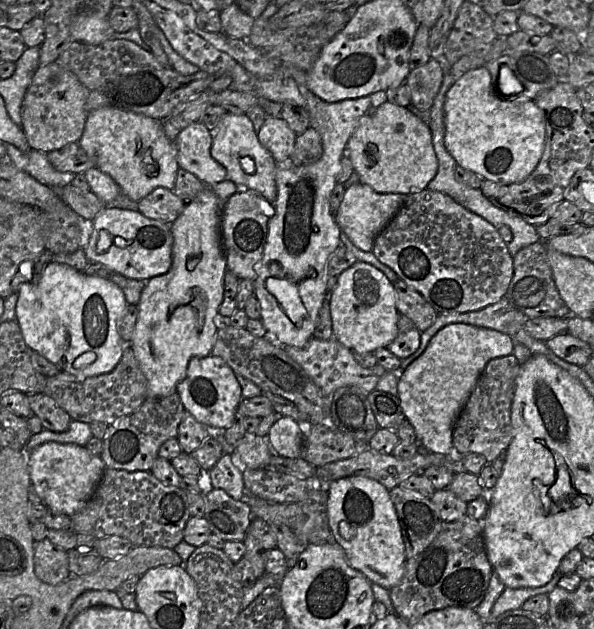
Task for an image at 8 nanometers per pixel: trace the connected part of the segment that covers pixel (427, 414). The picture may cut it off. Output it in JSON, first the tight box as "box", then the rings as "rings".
{"box":[398,324,515,454],"rings":[[[449,324],[430,340],[425,351],[401,374],[398,381],[400,404],[406,420],[415,429],[417,442],[427,451],[449,454],[453,448],[453,429],[462,409],[468,401],[486,364],[494,359],[513,354],[515,342],[502,332],[467,324]]]}

